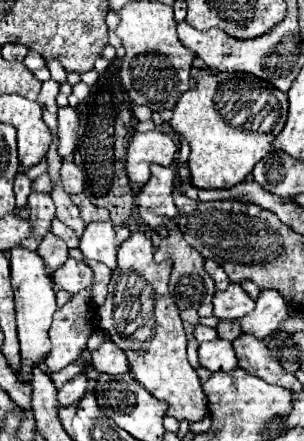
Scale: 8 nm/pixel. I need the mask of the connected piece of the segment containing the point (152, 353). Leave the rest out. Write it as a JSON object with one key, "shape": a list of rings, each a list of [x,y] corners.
{"shape":[[[134,232],[118,248],[118,268],[108,284],[106,304],[98,308],[98,326],[110,332],[132,364],[132,376],[158,400],[168,402],[168,416],[196,422],[208,412],[208,398],[196,370],[186,360],[186,334],[180,310],[168,294],[172,262],[154,262],[154,248],[144,232]]]}

